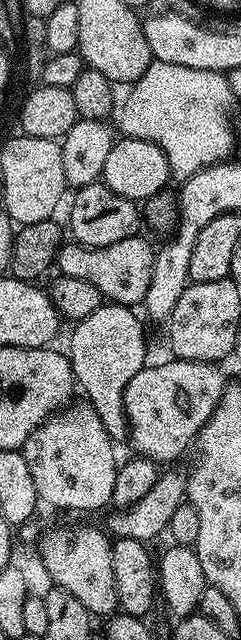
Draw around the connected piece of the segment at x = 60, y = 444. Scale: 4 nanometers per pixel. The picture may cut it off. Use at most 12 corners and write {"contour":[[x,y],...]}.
{"contour":[[72,402],[23,442],[40,504],[109,503],[107,427]]}

